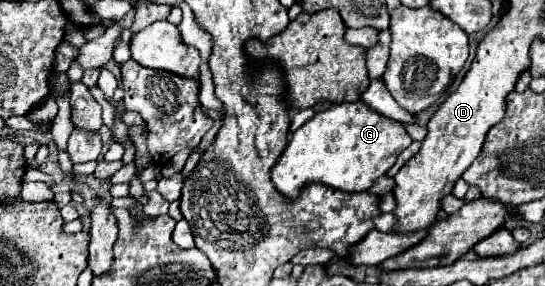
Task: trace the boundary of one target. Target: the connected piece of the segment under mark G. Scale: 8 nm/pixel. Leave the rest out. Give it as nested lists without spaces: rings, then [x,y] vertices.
[[[362,100],[342,102],[318,112],[288,140],[282,156],[272,168],[272,182],[282,196],[294,200],[304,186],[320,182],[342,192],[368,190],[396,162],[398,154],[412,144],[400,122],[370,110]]]

